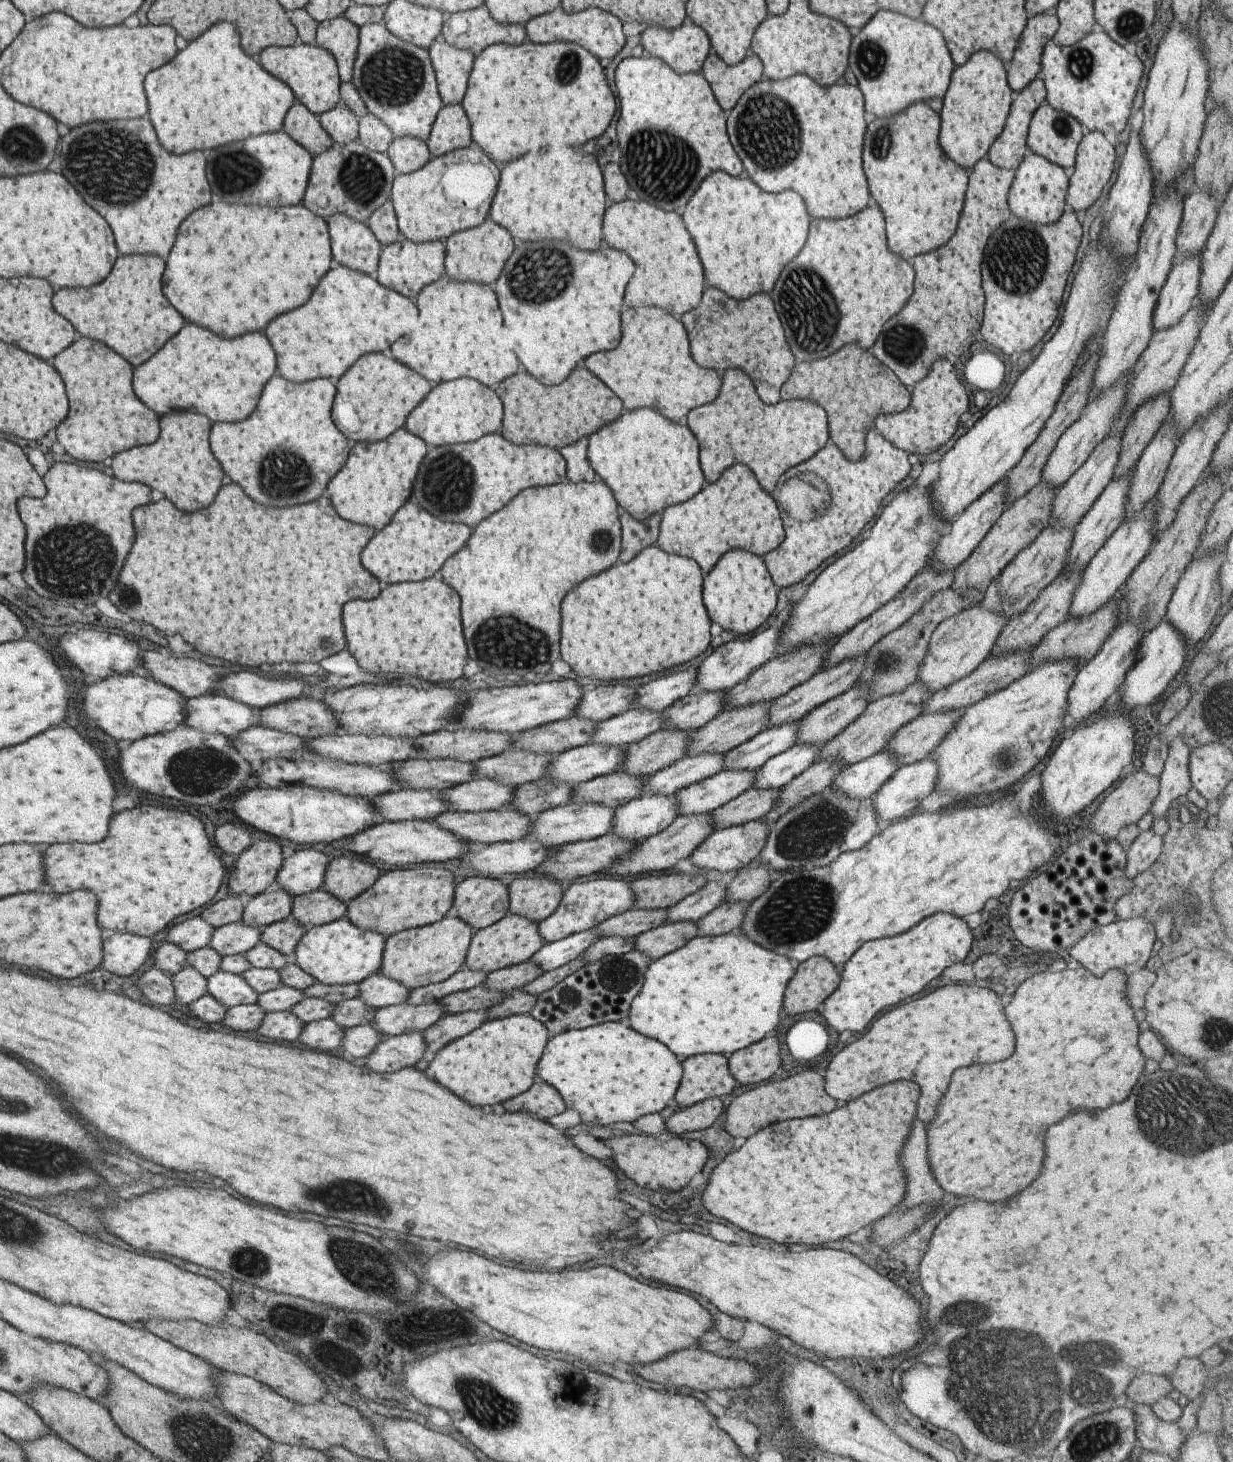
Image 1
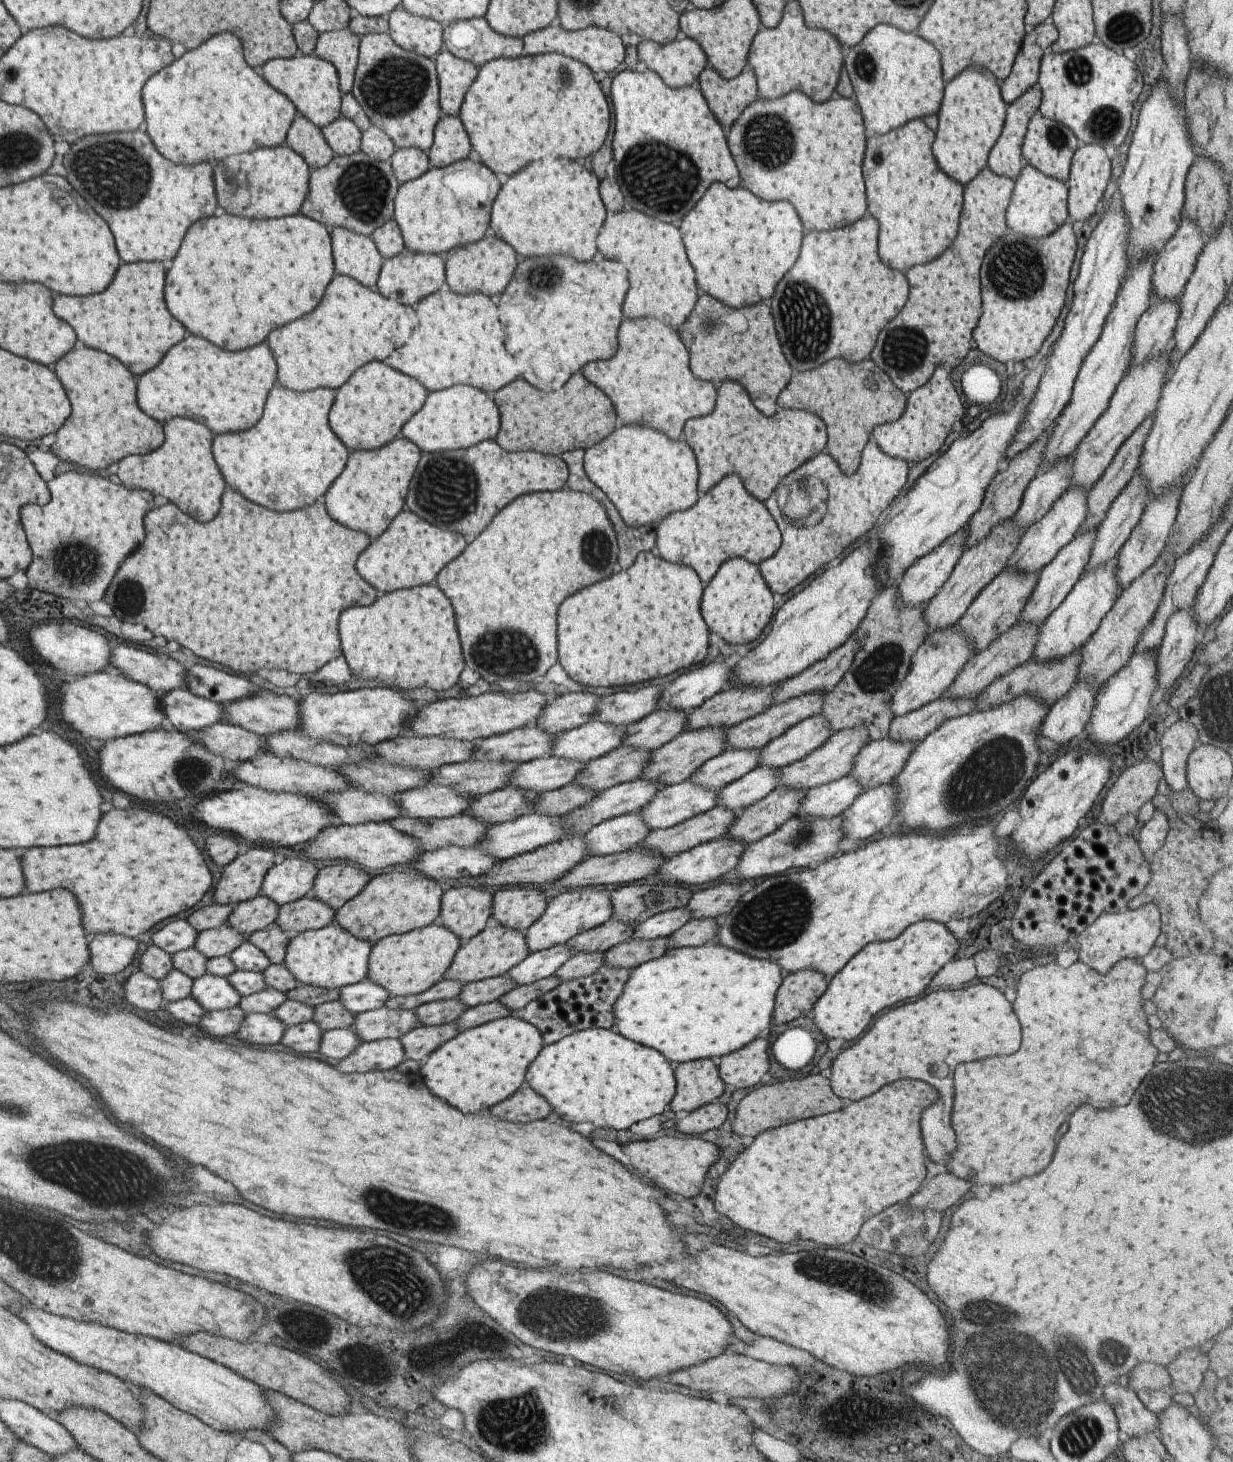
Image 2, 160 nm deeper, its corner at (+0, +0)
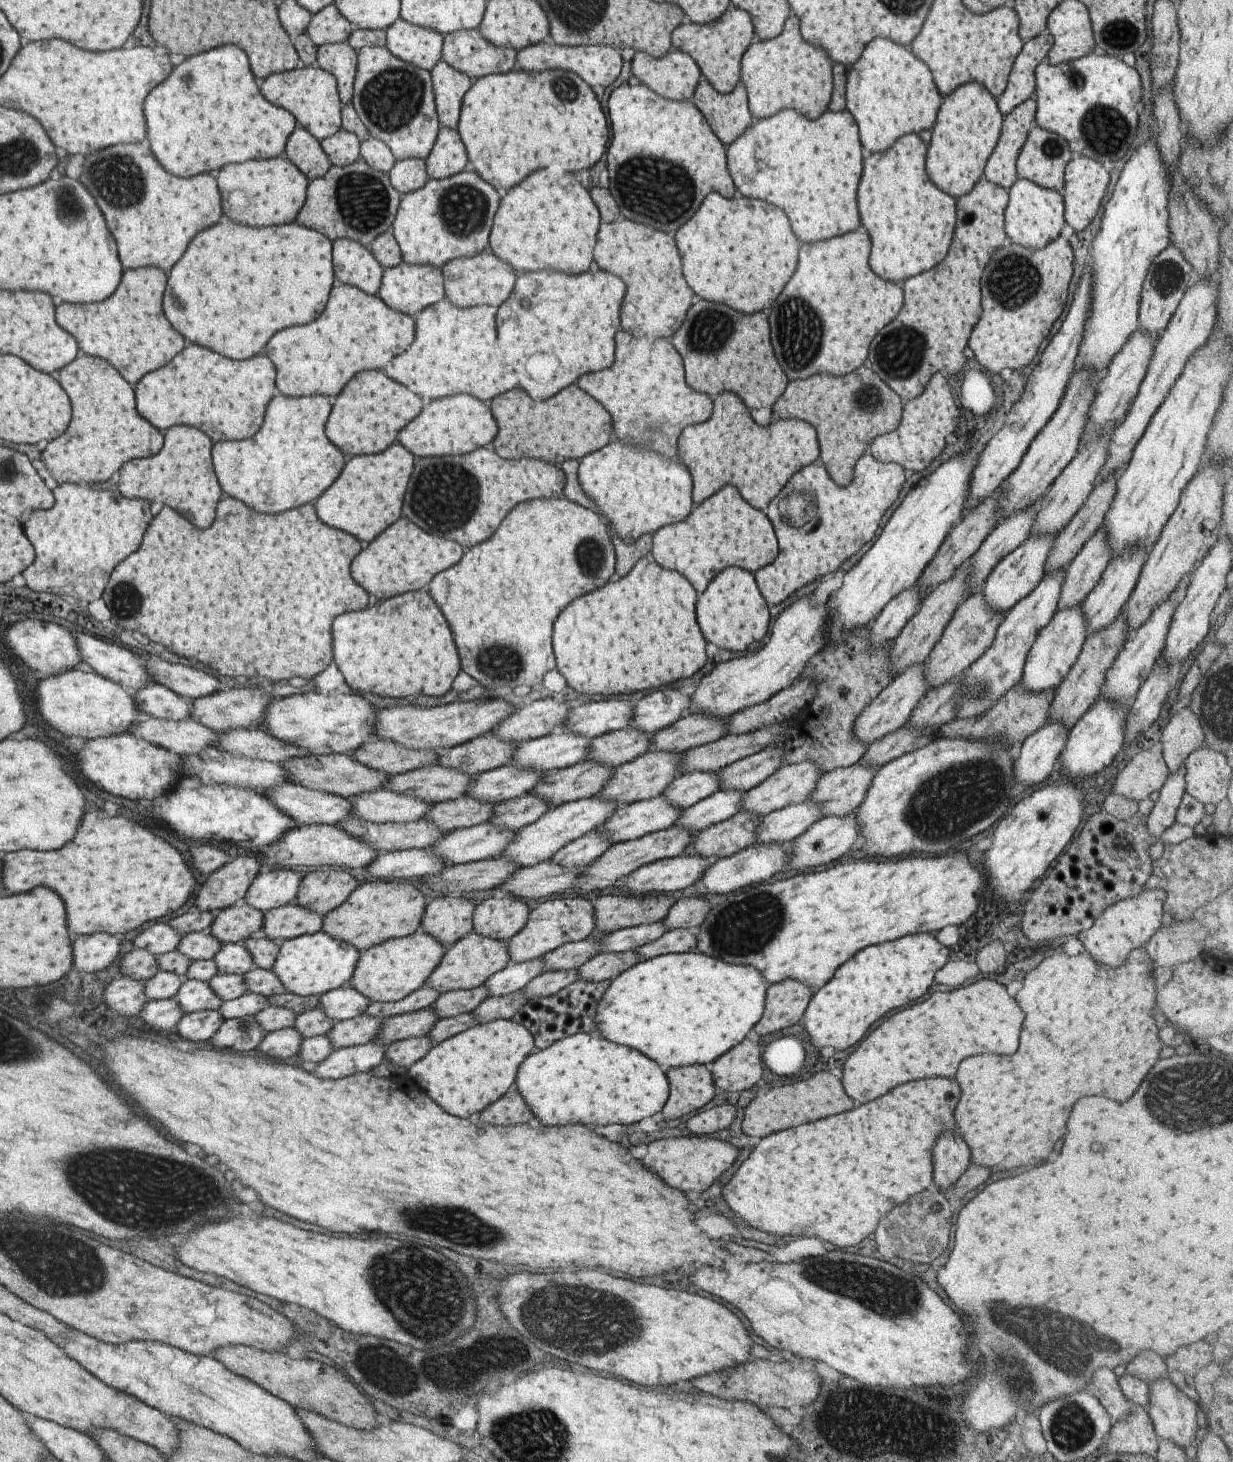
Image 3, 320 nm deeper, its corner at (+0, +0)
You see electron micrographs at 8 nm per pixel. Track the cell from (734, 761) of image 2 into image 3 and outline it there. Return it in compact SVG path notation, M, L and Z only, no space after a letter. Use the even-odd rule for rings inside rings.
M692 772L675 776L660 792L670 807L682 811L718 788L717 773Z

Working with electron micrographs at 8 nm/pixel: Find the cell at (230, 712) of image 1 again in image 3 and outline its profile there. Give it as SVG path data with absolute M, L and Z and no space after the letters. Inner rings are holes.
M147 681L133 693L134 705L142 717L173 719L176 721L190 718L190 702L171 689L155 682Z

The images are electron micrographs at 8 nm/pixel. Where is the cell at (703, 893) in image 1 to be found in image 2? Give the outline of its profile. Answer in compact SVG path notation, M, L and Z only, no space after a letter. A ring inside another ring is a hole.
M685 908L663 911L636 923L629 939L653 940L668 937L689 920L690 914Z

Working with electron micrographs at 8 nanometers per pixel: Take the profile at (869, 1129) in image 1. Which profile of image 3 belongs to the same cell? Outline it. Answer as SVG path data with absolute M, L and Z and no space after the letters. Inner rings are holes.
M923 1078L923 1080L917 1080L917 1082L906 1082L905 1084L897 1085L883 1096L869 1101L867 1104L861 1104L861 1106L849 1110L849 1112L843 1112L839 1116L829 1116L829 1118L823 1118L823 1120L817 1120L817 1122L803 1123L796 1127L771 1133L761 1138L759 1144L750 1150L749 1156L742 1162L741 1166L725 1180L722 1188L723 1200L735 1214L739 1214L749 1226L757 1228L757 1230L765 1230L765 1232L779 1235L790 1234L791 1236L813 1234L821 1242L825 1244L829 1242L829 1244L833 1244L837 1248L855 1246L861 1240L868 1240L882 1218L895 1205L901 1204L913 1194L921 1192L931 1182L931 1149L936 1138L944 1131L957 1131L951 1114L955 1104L957 1104L957 1100L959 1100L959 1086L957 1086L957 1082L953 1078L951 1080L949 1078Z

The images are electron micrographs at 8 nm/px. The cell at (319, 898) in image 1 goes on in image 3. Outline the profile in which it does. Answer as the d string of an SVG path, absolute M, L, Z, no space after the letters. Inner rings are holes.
M291 902L265 911L259 933L279 944L299 935L313 934L321 926L322 917Z

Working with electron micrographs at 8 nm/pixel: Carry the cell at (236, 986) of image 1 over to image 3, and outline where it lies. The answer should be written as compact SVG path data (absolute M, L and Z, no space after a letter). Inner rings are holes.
M193 979L183 981L172 999L178 1004L179 1010L183 1014L204 1010L215 1011L223 1002L211 992L207 983Z

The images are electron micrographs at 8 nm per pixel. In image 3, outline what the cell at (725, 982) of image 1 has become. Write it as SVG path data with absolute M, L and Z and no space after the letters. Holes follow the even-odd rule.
M695 950L687 951L686 953L659 955L635 963L632 967L621 971L615 978L610 980L609 986L604 990L602 997L599 997L594 1012L594 1023L597 1030L596 1034L599 1034L599 1036L609 1042L638 1050L649 1060L657 1063L657 1066L659 1066L663 1072L667 1072L670 1068L691 1065L708 1066L715 1059L718 1059L719 1055L726 1053L732 1046L739 1044L739 1042L745 1038L745 1034L754 1027L754 1024L759 1020L759 1017L763 1012L767 986L767 982L765 982L761 974L759 974L759 972L757 972L752 966L724 963L723 961L698 953Z

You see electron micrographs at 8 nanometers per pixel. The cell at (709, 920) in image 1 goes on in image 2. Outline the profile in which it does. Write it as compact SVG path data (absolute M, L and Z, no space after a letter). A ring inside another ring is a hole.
M691 919L666 937L667 949L701 946L714 942L715 938L716 924L714 919Z

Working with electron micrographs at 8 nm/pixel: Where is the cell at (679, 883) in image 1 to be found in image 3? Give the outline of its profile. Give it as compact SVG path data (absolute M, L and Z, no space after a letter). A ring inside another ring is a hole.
M661 894L599 896L591 901L595 932L610 933L619 929L648 925L662 920L673 899Z

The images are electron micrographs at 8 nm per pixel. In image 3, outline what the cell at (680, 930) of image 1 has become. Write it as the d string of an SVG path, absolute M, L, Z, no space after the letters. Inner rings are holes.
M633 951L598 953L578 966L576 975L577 979L590 983L610 981L637 962L639 962L638 957Z

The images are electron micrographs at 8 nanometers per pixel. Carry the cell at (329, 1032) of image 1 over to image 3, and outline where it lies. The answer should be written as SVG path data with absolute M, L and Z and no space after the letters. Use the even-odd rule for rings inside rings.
M289 1027L265 1033L256 1046L257 1052L271 1060L285 1060L298 1054L301 1038L295 1029Z

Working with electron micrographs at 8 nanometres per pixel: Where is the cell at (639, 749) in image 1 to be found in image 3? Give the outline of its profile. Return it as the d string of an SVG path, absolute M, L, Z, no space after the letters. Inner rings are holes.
M581 760L565 768L545 771L527 794L540 798L549 808L588 799L598 793L612 770L597 761Z

